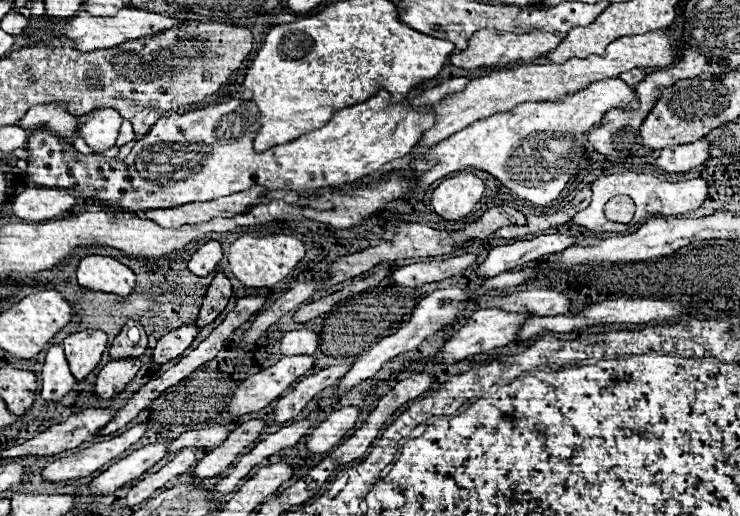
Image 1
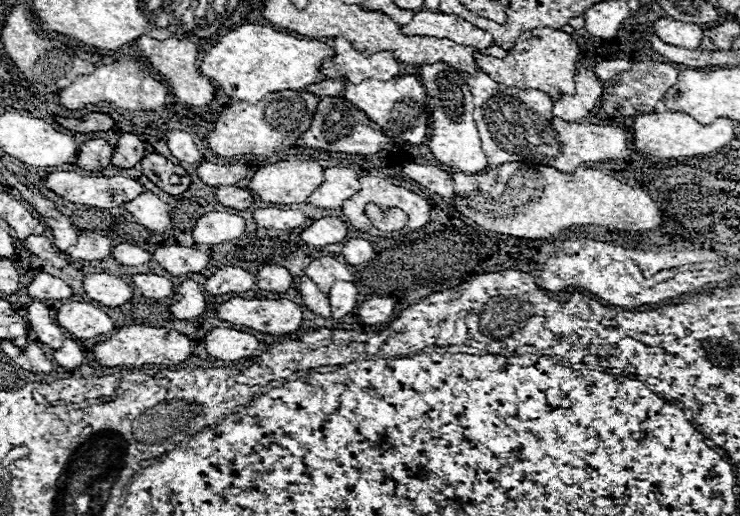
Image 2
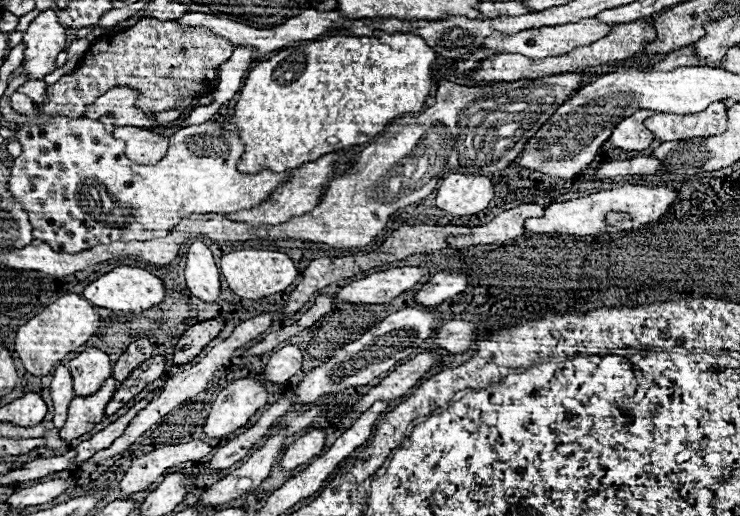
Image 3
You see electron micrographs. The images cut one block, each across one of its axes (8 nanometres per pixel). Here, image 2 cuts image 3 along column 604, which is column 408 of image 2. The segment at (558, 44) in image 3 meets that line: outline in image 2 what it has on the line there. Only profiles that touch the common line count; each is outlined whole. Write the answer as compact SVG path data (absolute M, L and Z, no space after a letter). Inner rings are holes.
M420 10L414 14L412 22L402 26L406 36L434 36L434 38L448 38L456 40L456 44L468 44L476 50L490 48L494 44L494 36L486 30L476 28L474 24L466 22L454 14L442 14L432 10Z

